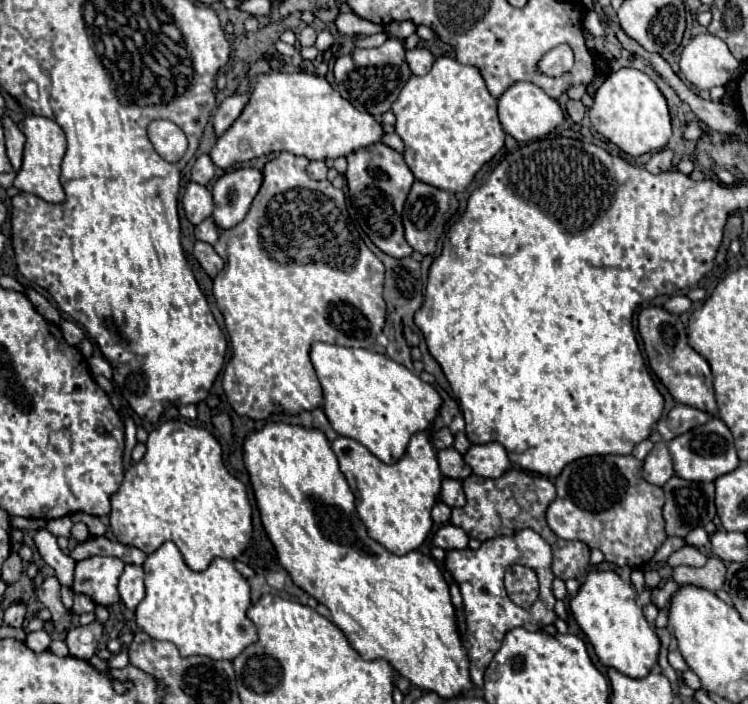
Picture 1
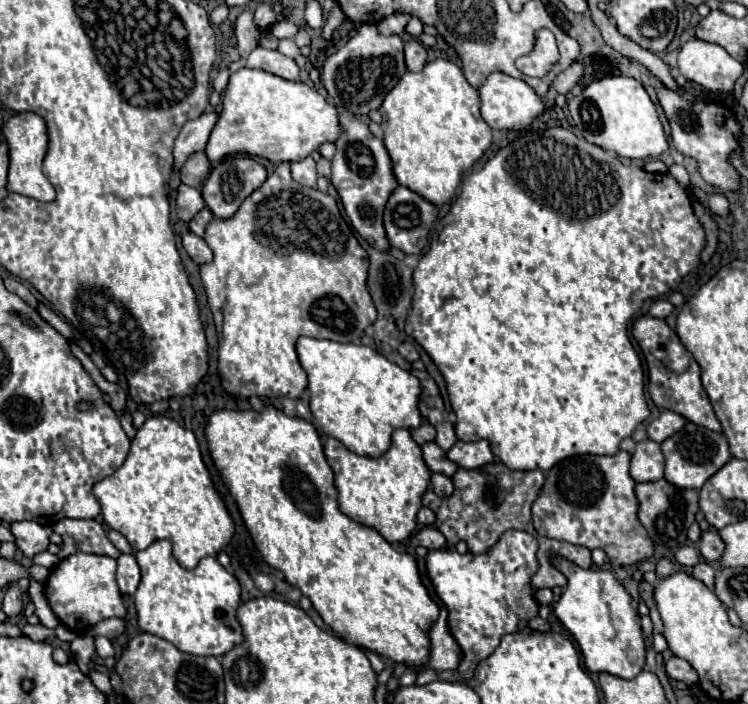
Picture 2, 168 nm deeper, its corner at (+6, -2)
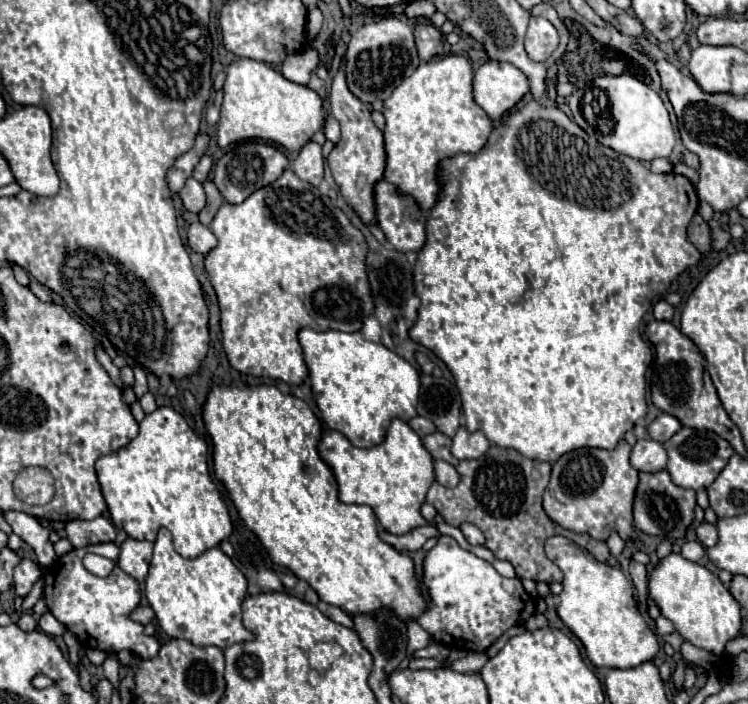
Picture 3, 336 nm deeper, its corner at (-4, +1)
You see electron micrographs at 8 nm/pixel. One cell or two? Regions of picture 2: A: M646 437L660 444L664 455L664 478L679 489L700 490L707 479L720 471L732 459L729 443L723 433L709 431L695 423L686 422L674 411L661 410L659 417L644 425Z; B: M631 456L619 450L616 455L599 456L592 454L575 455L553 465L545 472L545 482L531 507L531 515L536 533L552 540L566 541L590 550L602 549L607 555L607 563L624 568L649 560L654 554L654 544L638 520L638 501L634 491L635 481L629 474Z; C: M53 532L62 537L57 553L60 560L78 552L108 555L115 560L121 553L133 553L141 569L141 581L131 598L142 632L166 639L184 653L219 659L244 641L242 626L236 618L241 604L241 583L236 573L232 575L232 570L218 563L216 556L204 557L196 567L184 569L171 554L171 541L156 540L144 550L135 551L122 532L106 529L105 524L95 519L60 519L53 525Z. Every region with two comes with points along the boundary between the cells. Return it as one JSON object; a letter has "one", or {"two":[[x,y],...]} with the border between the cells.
{"A":{"two":[[687,422],[673,434],[660,444]]},"B":"one","C":{"two":[[107,529],[107,538],[121,552]]}}

